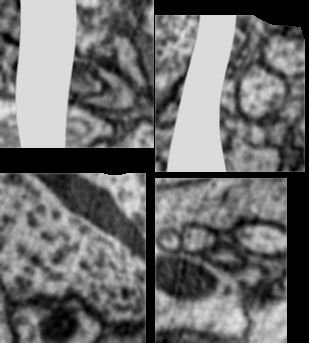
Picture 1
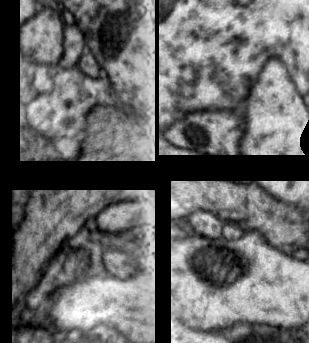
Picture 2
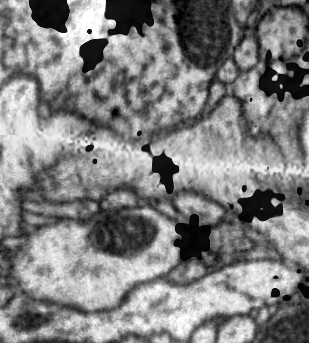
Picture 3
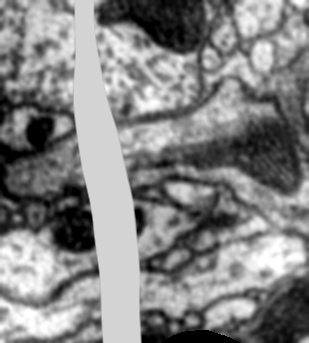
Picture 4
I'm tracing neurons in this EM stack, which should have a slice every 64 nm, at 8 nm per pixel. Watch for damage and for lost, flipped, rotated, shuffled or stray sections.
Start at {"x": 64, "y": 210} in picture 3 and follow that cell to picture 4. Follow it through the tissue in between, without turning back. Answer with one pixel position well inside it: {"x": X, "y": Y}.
{"x": 36, "y": 212}

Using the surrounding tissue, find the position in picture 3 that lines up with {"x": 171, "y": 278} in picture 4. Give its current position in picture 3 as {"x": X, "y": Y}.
{"x": 182, "y": 297}

